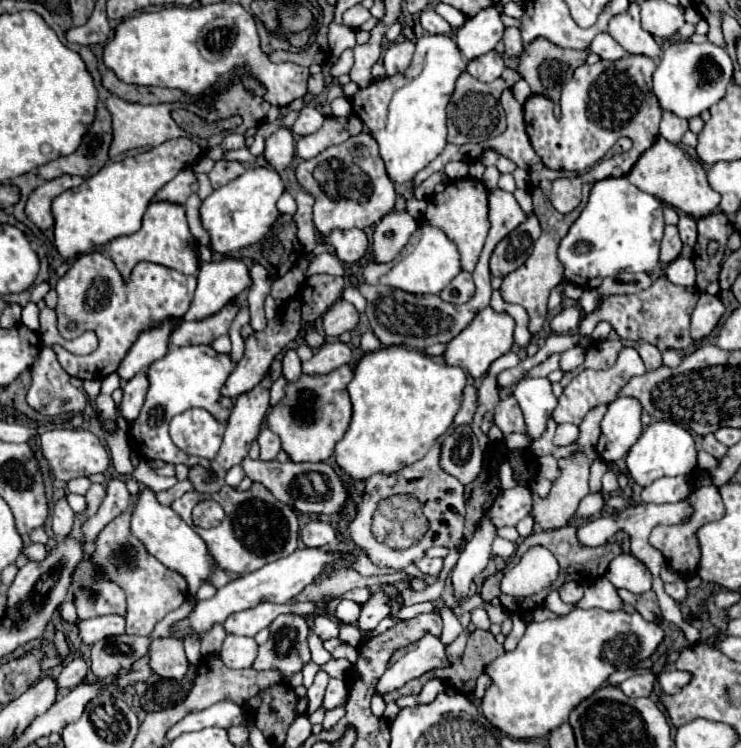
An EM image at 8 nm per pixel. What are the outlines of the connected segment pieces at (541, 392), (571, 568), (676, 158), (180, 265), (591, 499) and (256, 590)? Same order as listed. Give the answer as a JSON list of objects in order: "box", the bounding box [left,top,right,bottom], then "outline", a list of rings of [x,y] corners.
[{"box":[514,377,558,439],"outline":[[[546,377],[522,379],[514,387],[514,397],[518,399],[518,403],[524,411],[528,435],[532,439],[538,439],[542,435],[542,431],[546,429],[546,421],[550,419],[554,407],[558,405],[558,399],[552,393],[550,381]]]},{"box":[516,527,622,585],"outline":[[[562,527],[562,529],[554,529],[554,531],[540,531],[534,533],[526,539],[522,539],[522,543],[516,549],[516,555],[520,557],[524,551],[528,551],[534,545],[542,545],[548,551],[554,553],[554,557],[560,563],[560,577],[564,581],[576,581],[580,585],[588,585],[590,581],[602,577],[606,573],[606,567],[610,563],[610,559],[614,559],[614,555],[622,553],[622,545],[620,543],[604,543],[602,547],[578,547],[578,539],[574,539],[574,531],[578,531],[578,527]]]},{"box":[628,137,720,219],"outline":[[[658,137],[656,143],[646,153],[640,155],[636,165],[628,173],[628,179],[638,189],[658,197],[662,203],[678,211],[684,211],[694,219],[710,215],[720,205],[720,195],[710,189],[702,163],[698,159],[692,159],[680,145],[672,145],[662,137]]]},{"box":[108,201,198,279],"outline":[[[154,201],[148,205],[142,227],[134,235],[118,237],[108,245],[108,257],[116,263],[122,279],[130,279],[130,271],[138,261],[152,261],[158,265],[166,265],[170,269],[176,269],[186,275],[198,273],[198,255],[196,255],[196,243],[188,231],[186,215],[182,205],[166,203],[166,201]]]},{"box":[576,493,604,519],"outline":[[[596,493],[596,495],[587,495],[580,501],[578,511],[576,511],[576,517],[578,519],[586,519],[592,517],[601,512],[604,507],[604,501],[602,501],[602,493]]]},{"box":[172,549,344,641],"outline":[[[296,549],[292,555],[284,557],[284,559],[278,559],[274,563],[268,563],[264,565],[262,569],[254,571],[254,573],[248,573],[248,575],[242,575],[234,581],[230,581],[228,585],[220,587],[216,591],[216,595],[212,599],[204,599],[204,601],[198,601],[196,607],[192,609],[190,615],[186,615],[184,619],[176,621],[172,625],[172,631],[174,631],[174,639],[180,639],[184,641],[186,637],[190,635],[196,635],[196,637],[202,637],[204,633],[208,633],[216,623],[222,623],[228,615],[236,613],[236,611],[244,611],[244,609],[250,609],[250,607],[256,607],[260,603],[288,603],[292,601],[308,583],[312,583],[324,569],[328,563],[336,561],[336,559],[342,559],[344,555],[338,555],[338,553],[330,553],[330,551],[322,551],[322,549]]]}]

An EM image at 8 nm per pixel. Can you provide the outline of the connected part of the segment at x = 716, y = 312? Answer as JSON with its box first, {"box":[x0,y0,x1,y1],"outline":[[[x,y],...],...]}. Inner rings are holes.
{"box":[690,293,724,339],"outline":[[[700,293],[698,305],[692,313],[692,325],[690,325],[690,335],[692,339],[704,339],[720,321],[724,315],[724,305],[718,295],[708,295]]]}

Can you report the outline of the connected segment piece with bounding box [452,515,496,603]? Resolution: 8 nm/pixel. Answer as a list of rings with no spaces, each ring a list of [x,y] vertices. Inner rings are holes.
[[[484,515],[476,527],[474,537],[468,541],[468,545],[464,547],[454,571],[452,571],[452,587],[454,587],[454,599],[458,603],[464,603],[468,599],[468,591],[470,591],[470,583],[472,579],[484,571],[484,567],[488,565],[490,555],[490,545],[496,537],[496,529],[494,525],[488,521],[488,517]]]

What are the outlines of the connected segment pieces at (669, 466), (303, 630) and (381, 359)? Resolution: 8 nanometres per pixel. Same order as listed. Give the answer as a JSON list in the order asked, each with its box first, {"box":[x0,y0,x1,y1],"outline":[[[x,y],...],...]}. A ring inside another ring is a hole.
[{"box":[626,421,696,487],"outline":[[[656,421],[650,423],[644,433],[640,435],[640,439],[632,445],[632,449],[628,451],[626,457],[626,465],[628,465],[628,475],[642,487],[650,485],[652,481],[660,479],[660,477],[676,477],[676,475],[686,475],[696,467],[696,443],[694,437],[680,425],[670,423],[670,421]]]},{"box":[254,615,310,683],"outline":[[[278,615],[270,623],[270,639],[258,647],[254,669],[280,669],[284,683],[294,671],[300,671],[310,661],[308,651],[310,627],[300,615]]]},{"box":[336,347,466,481],"outline":[[[384,347],[366,353],[354,371],[354,379],[348,383],[348,393],[352,399],[352,421],[346,435],[336,443],[336,465],[352,479],[364,481],[374,473],[392,475],[394,471],[420,461],[436,443],[436,439],[452,425],[452,419],[460,407],[464,385],[466,373],[460,367],[444,365],[442,361],[426,357],[422,351],[412,351],[406,347]]]}]

